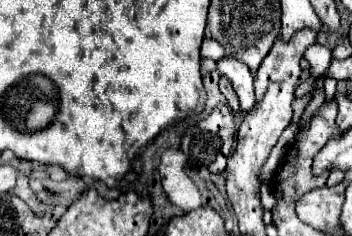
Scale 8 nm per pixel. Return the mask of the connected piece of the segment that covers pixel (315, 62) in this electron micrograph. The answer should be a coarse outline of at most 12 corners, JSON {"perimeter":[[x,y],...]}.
{"perimeter":[[312,44],[308,56],[314,78],[330,68],[330,48]]}

